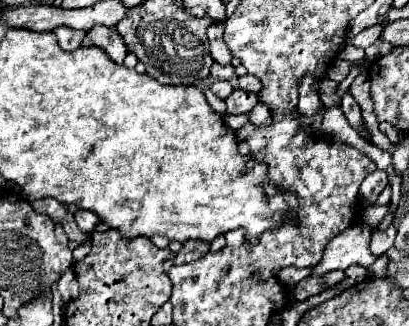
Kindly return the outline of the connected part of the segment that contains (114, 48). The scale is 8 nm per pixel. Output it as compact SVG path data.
M99 26L91 28L91 32L87 32L83 40L83 46L99 46L101 50L107 52L107 56L113 62L119 62L119 64L123 64L127 56L127 48L121 36L115 32L115 28L99 28Z

